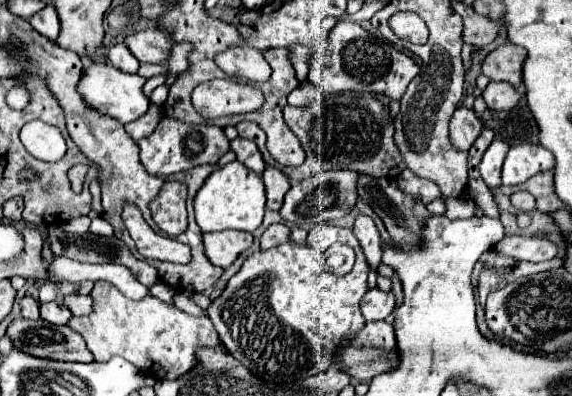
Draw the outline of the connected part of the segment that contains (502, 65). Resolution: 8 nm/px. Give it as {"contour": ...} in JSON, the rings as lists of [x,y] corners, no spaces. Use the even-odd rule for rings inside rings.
{"contour":[[[512,43],[500,45],[482,63],[482,73],[490,81],[508,81],[516,89],[522,87],[522,65],[526,59],[526,49]]]}

